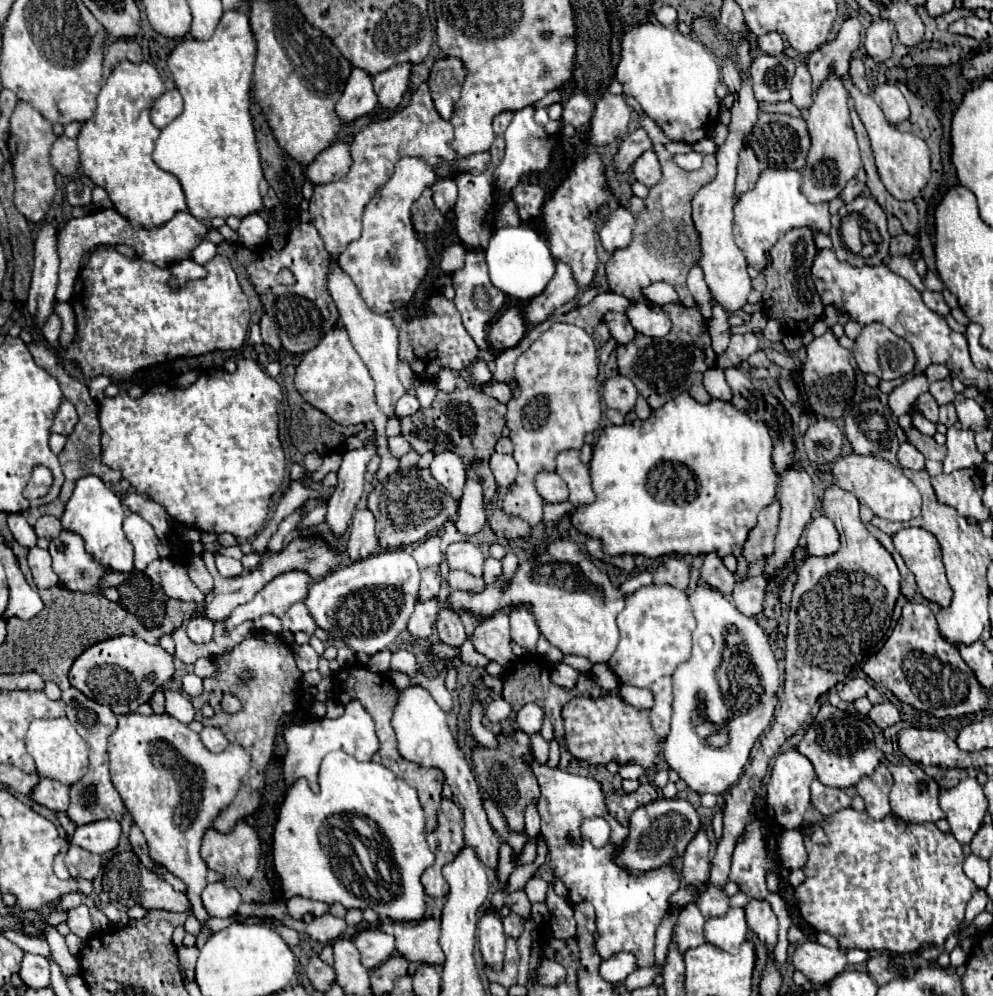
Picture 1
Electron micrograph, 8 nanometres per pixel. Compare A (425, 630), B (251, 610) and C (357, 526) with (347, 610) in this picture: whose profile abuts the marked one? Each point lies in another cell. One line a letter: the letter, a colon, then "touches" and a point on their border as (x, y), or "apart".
A: touches (411, 614)
B: touches (307, 591)
C: touches (365, 559)

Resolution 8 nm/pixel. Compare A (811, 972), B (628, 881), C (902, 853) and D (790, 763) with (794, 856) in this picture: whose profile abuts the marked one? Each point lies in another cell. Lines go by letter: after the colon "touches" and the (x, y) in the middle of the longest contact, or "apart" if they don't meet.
A: apart
B: apart
C: touches (805, 849)
D: touches (789, 829)

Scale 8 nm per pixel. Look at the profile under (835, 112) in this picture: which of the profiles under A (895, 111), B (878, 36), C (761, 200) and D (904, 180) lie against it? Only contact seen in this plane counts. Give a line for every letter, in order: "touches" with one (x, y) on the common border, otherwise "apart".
A: apart
B: apart
C: touches (805, 195)
D: touches (846, 87)

